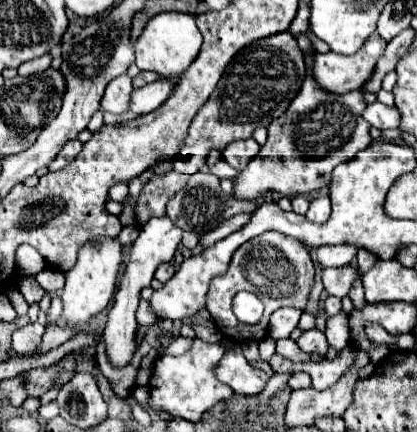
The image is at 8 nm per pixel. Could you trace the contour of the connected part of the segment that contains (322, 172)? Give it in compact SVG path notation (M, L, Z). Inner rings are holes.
M314 49L304 53L304 61L308 71L298 95L286 113L268 125L266 145L236 179L234 197L242 201L256 199L266 191L280 191L284 197L308 195L302 191L320 191L330 185L330 173L336 165L350 161L360 149L366 149L372 143L370 125L362 119L362 111L366 109L364 93L354 91L338 95L320 89L310 71Z

